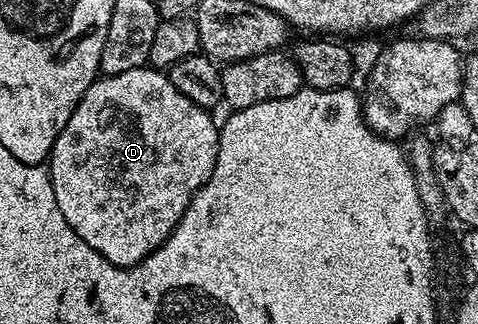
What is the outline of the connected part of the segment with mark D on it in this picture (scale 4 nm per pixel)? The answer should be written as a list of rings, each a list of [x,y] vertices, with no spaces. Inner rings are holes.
[[[146,65],[127,69],[127,73],[101,75],[94,79],[90,87],[83,93],[76,109],[71,113],[71,121],[63,125],[63,133],[59,133],[53,146],[53,152],[47,160],[49,180],[55,189],[55,201],[59,201],[59,213],[67,217],[67,225],[71,225],[71,229],[75,229],[75,233],[79,233],[79,237],[83,237],[83,241],[87,241],[87,245],[95,249],[95,253],[111,261],[111,265],[134,267],[139,261],[146,259],[154,249],[165,244],[167,237],[179,225],[187,205],[193,200],[194,193],[213,176],[217,160],[219,127],[216,122],[213,124],[213,119],[209,115],[212,114],[206,108],[195,105],[195,101],[183,97],[183,93],[179,93],[179,89],[171,85],[168,74],[161,69],[154,69]]]

